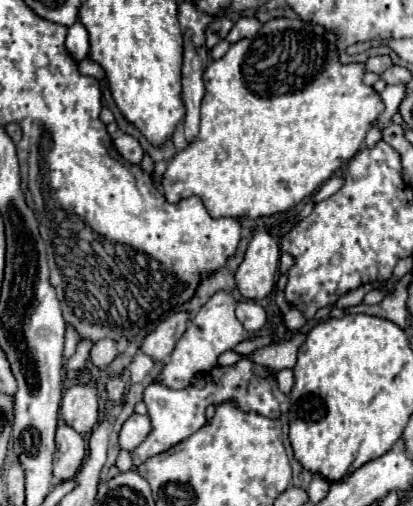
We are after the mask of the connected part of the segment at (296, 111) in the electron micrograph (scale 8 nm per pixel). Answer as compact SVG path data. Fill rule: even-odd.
M274 18L268 20L262 30L254 36L254 40L244 38L236 44L230 46L230 50L226 52L224 58L212 62L206 70L204 70L204 86L206 86L206 94L202 100L202 124L200 124L200 134L196 138L196 142L192 142L184 152L178 152L170 164L168 170L162 178L162 188L164 188L164 196L168 202L180 202L182 198L190 198L190 196L198 196L202 198L206 210L210 212L212 218L222 218L222 216L232 216L232 218L262 218L262 216L270 216L270 214L280 214L286 212L290 208L294 208L296 204L300 204L304 198L310 198L336 170L340 170L348 160L352 160L356 156L356 152L362 148L364 138L368 134L368 130L372 128L372 122L378 118L378 114L384 110L384 102L380 98L380 94L364 84L364 64L342 64L338 58L338 48L336 48L336 32L326 30L324 26L312 24L312 22L304 22L300 18Z

